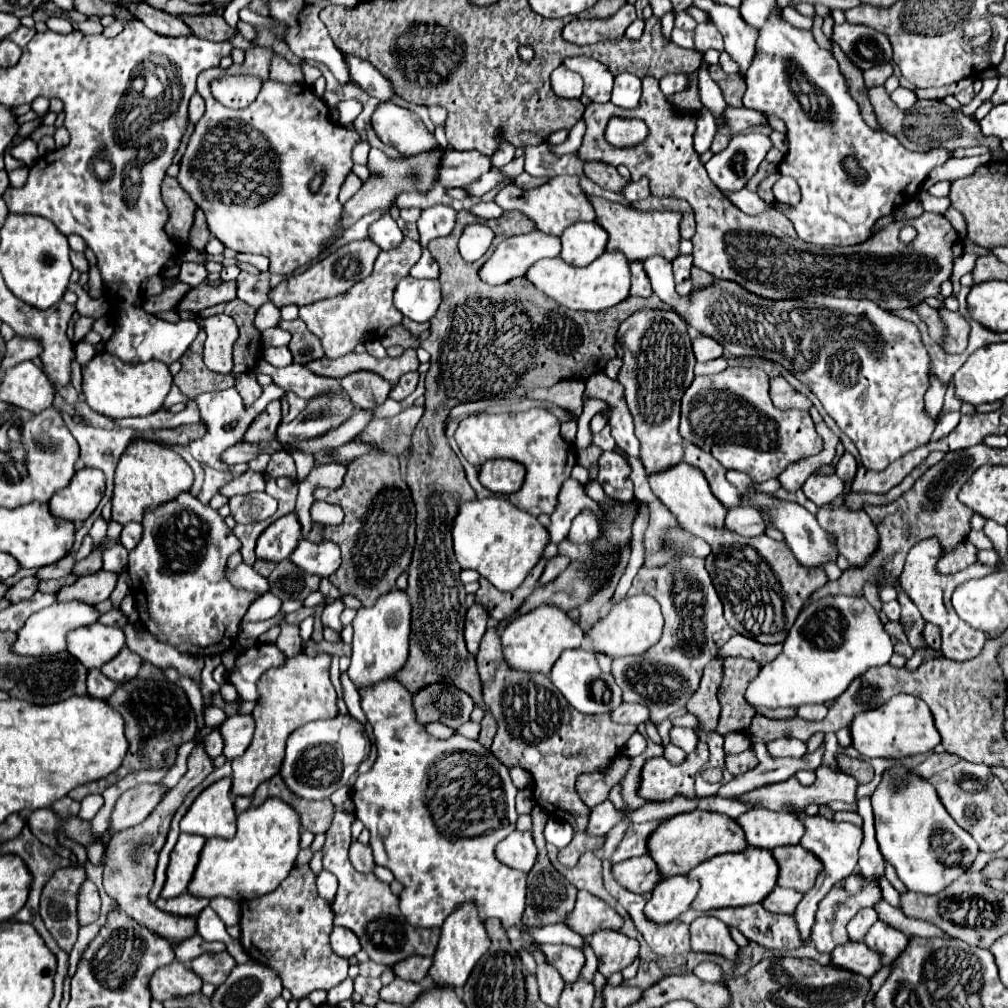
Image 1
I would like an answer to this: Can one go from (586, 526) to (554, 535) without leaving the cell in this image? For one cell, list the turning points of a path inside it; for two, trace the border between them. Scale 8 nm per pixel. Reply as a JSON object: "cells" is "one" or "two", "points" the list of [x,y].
{"cells":"two","points":[[568,538],[572,522],[584,510],[591,510],[596,514],[596,520],[599,522],[602,530]]}

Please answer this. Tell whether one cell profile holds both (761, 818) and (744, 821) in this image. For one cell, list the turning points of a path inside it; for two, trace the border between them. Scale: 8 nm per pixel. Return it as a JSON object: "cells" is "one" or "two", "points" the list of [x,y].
{"cells":"one","points":[[752,824]]}

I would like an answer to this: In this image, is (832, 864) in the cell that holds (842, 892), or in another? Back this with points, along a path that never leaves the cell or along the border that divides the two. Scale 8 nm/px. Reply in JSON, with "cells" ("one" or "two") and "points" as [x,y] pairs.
{"cells":"two","points":[[810,936],[821,899],[829,894],[835,883],[842,882],[844,878],[847,878],[847,875],[857,871]]}

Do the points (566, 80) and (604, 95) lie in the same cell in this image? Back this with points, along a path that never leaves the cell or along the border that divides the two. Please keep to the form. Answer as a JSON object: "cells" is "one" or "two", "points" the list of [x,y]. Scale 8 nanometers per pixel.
{"cells":"two","points":[[561,64],[567,67],[569,71],[574,71],[576,74],[581,74],[581,77],[584,81],[583,94]]}

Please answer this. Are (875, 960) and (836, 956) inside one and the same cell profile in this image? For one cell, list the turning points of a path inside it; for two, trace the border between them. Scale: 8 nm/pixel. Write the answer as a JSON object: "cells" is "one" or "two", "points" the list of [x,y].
{"cells":"one","points":[[849,957]]}

